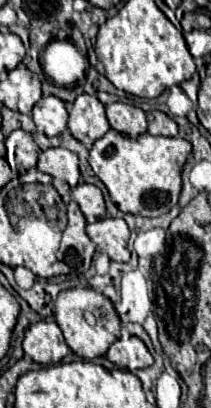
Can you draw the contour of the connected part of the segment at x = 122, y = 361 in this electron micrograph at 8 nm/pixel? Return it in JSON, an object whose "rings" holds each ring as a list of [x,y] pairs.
{"rings":[[[124,336],[118,338],[106,352],[106,358],[114,362],[122,370],[138,370],[138,368],[148,368],[154,364],[152,354],[148,352],[146,344],[136,338],[136,336]]]}

